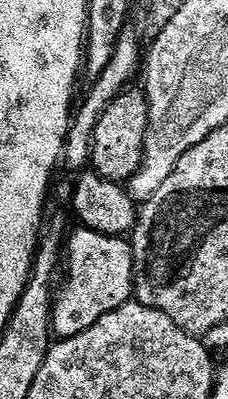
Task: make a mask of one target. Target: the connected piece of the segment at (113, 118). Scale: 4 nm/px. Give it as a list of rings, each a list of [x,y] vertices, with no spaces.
[[[124,91],[114,101],[108,103],[105,112],[97,119],[97,127],[93,131],[89,165],[94,172],[107,181],[118,183],[130,182],[131,176],[134,173],[138,173],[143,164],[143,144],[145,143],[147,124],[149,123],[149,107],[147,106],[147,98],[142,92],[130,92]]]

